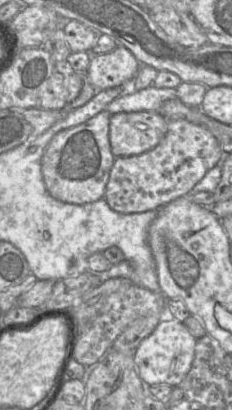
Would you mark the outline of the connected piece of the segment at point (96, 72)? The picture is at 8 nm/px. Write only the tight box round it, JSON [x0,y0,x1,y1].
[86,46,140,90]

